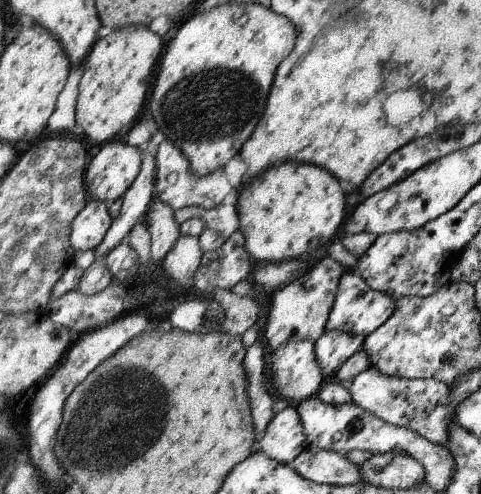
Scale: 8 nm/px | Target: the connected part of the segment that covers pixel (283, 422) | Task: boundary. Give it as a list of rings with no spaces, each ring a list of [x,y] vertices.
[[[286,407],[269,420],[266,430],[256,439],[255,451],[279,463],[291,463],[306,447],[303,424],[296,408]]]

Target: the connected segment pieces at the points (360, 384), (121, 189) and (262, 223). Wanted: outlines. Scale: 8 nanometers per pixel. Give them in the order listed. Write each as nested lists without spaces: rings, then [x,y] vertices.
[[[376,367],[358,373],[349,388],[354,404],[370,411],[387,423],[408,427],[430,442],[445,445],[449,439],[451,421],[450,389],[436,379],[405,379],[381,374]]]
[[[121,137],[106,142],[90,161],[85,174],[87,189],[94,201],[112,204],[130,188],[140,168],[140,148],[130,148]]]
[[[312,164],[274,166],[258,182],[244,184],[238,194],[238,230],[246,237],[246,250],[257,264],[294,261],[312,248],[322,250],[324,238],[330,240],[344,212],[338,180]]]

